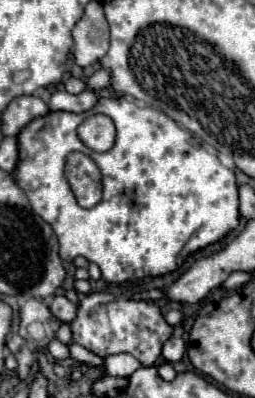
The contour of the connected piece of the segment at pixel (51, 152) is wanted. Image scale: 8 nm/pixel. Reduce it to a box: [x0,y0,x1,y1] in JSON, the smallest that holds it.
[17,97,239,283]

